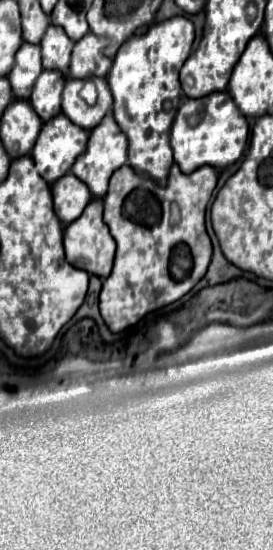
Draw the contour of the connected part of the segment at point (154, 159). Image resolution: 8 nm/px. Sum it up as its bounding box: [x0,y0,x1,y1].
[106,16,194,186]

